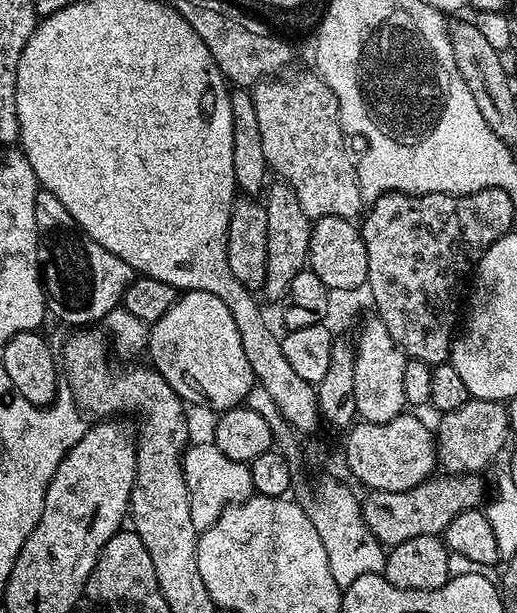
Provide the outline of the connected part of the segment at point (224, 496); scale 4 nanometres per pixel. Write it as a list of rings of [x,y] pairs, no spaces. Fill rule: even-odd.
[[[193,442],[184,452],[184,476],[190,493],[190,517],[194,517],[194,529],[199,533],[210,529],[210,525],[218,521],[220,514],[231,503],[245,503],[254,493],[254,481],[250,477],[249,464],[230,461],[230,457],[226,457],[226,453],[222,453],[222,449],[218,449],[215,442],[195,443]]]

